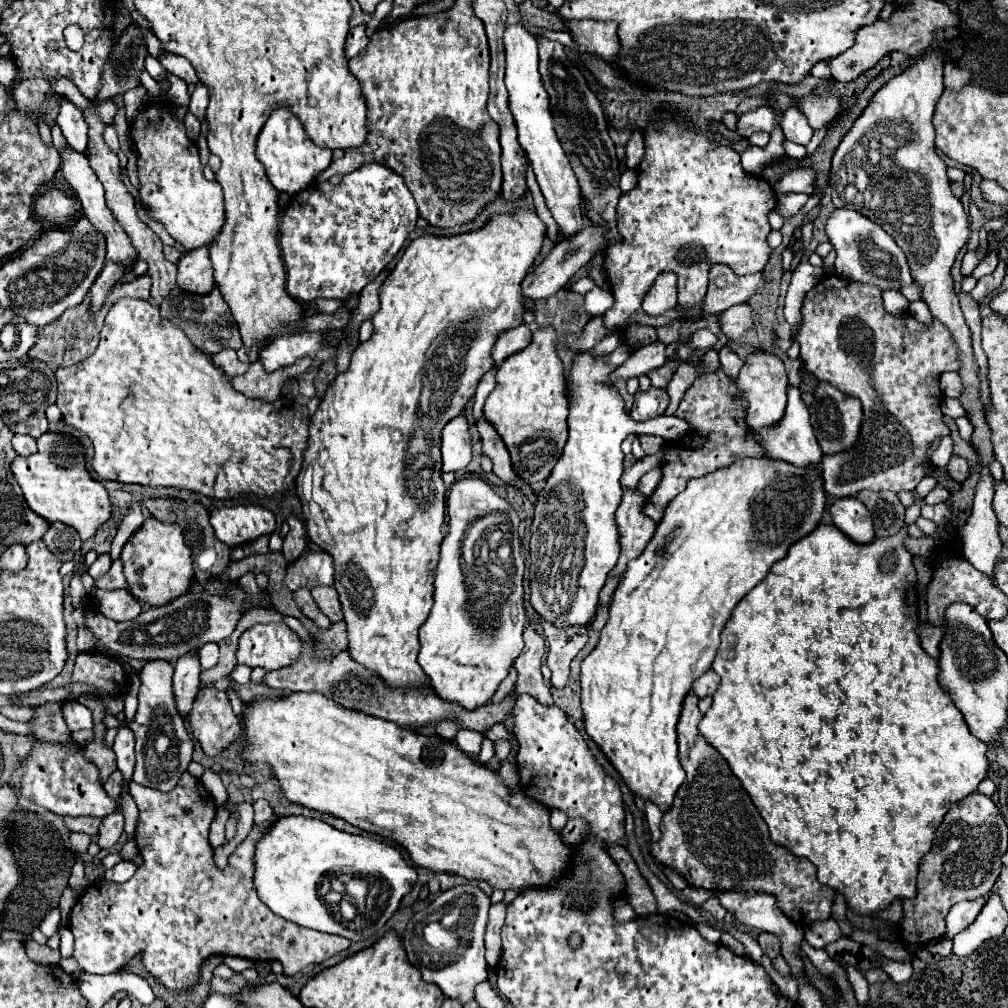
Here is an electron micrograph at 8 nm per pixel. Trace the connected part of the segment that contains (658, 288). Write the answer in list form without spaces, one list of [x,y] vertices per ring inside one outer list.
[[[663,272],[651,290],[643,298],[643,310],[649,316],[665,314],[667,310],[677,306],[677,288],[675,288],[675,274],[673,272]]]

